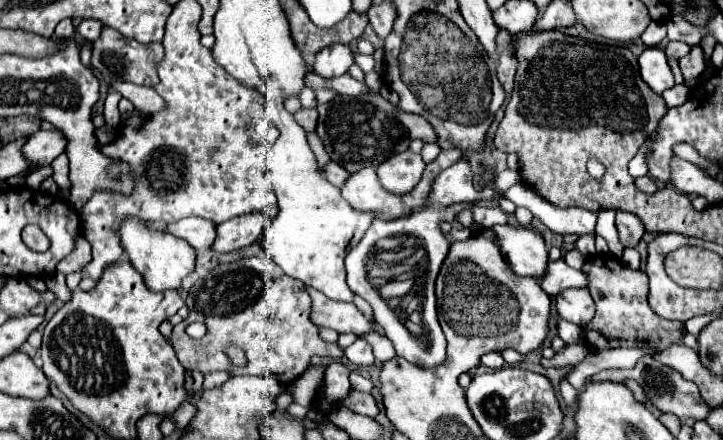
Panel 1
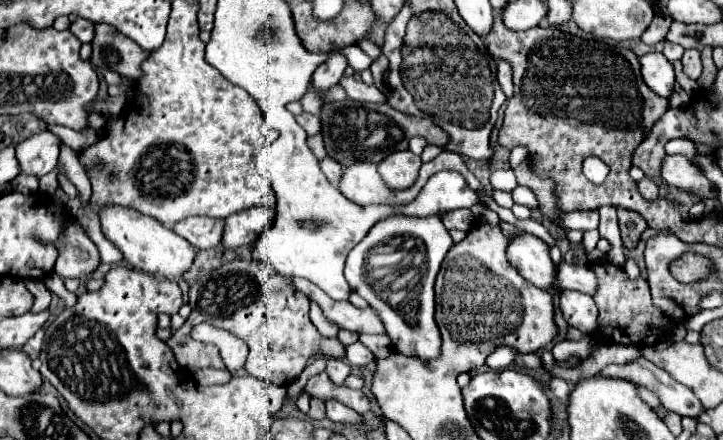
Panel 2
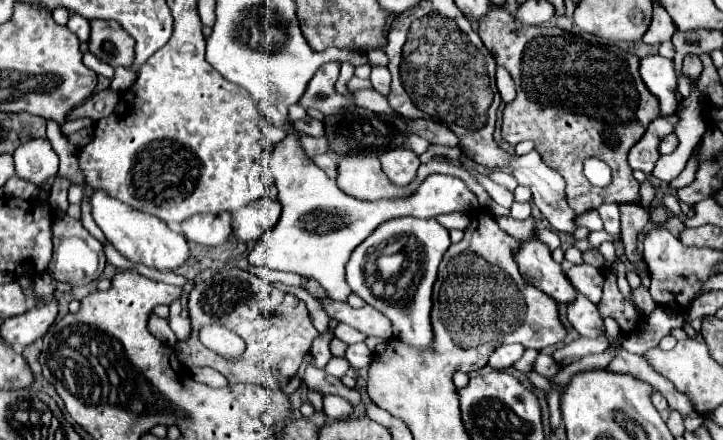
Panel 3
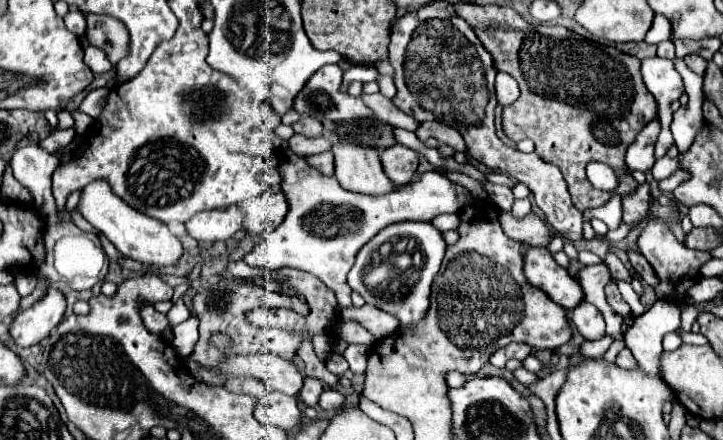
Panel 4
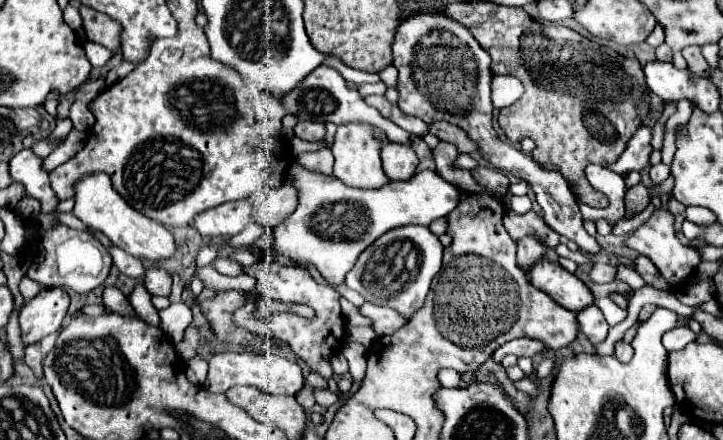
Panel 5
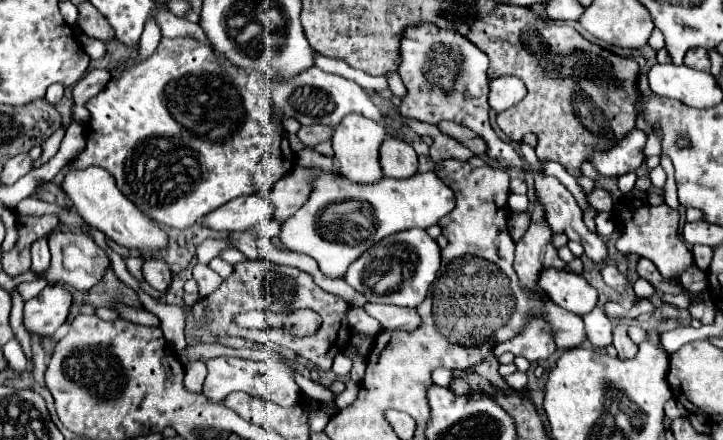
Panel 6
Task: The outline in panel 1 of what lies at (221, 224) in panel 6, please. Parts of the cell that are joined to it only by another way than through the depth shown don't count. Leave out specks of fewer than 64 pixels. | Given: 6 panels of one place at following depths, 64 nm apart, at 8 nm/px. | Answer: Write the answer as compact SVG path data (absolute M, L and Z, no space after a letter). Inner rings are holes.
M182 218L174 224L168 224L164 232L186 240L194 250L210 248L214 242L214 222L206 222L202 218Z

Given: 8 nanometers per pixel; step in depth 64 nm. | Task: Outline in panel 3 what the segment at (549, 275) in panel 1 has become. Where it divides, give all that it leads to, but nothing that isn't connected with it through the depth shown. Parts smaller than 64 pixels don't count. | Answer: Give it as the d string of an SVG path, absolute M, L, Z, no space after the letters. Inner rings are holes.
M588 264L572 266L566 272L566 278L574 286L574 290L584 294L590 302L596 304L600 300L600 296L602 296L602 270L600 268L594 268Z

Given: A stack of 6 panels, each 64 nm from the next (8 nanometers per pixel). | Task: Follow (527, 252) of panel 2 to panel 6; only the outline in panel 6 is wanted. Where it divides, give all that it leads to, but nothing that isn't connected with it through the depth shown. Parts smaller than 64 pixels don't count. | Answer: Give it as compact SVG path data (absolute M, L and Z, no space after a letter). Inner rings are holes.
M544 268L536 284L552 302L580 316L588 314L598 300L598 292L580 274L572 274L568 270Z

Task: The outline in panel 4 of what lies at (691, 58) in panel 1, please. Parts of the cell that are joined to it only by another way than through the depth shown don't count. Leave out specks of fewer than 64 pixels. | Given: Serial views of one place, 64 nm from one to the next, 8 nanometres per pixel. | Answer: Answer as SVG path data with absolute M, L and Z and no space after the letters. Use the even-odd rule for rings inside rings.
M698 54L686 56L684 62L686 62L686 66L688 66L692 72L696 72L696 74L700 74L700 76L702 76L704 70L706 70L706 60L704 60L702 56L698 56Z

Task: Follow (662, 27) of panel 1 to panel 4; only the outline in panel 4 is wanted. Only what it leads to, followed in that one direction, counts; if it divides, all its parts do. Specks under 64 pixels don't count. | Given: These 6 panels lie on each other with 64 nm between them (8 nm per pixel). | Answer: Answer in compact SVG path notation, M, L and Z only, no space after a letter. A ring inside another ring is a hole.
M656 14L656 16L654 16L654 22L652 22L652 28L648 30L644 42L646 42L646 44L660 44L660 42L670 40L670 38L672 38L670 20L668 20L664 14Z

